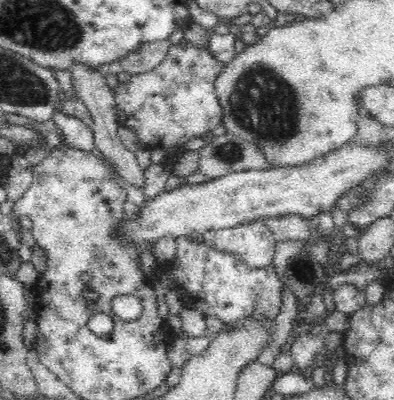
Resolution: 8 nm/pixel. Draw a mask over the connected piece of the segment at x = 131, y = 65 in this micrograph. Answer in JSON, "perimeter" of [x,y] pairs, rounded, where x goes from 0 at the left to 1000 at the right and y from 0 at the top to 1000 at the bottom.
{"perimeter":[[[401,100],[355,120],[335,138],[289,158],[274,160],[269,170],[249,168],[249,180],[269,193],[269,185],[299,190],[299,180],[325,180],[325,185],[355,185],[355,180],[391,178],[426,143],[426,130],[439,110],[429,100]]]}

